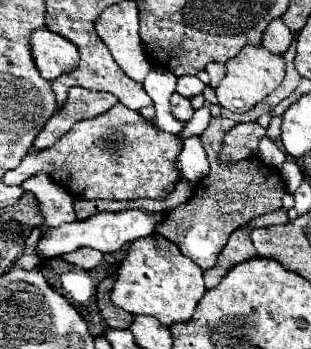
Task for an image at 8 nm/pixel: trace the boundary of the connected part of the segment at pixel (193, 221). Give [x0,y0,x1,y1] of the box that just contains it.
[154,118,286,270]

